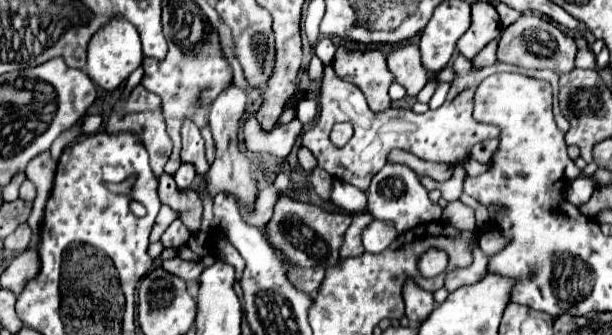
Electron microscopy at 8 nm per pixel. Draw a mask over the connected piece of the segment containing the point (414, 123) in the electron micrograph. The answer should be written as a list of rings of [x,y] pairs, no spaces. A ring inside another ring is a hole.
[[[457,56],[451,66],[455,70],[455,78],[451,82],[447,100],[437,110],[429,110],[425,114],[415,114],[413,110],[407,110],[407,108],[389,108],[383,112],[373,112],[367,106],[363,92],[355,84],[341,80],[331,66],[325,66],[323,86],[321,86],[321,96],[319,96],[321,112],[319,112],[315,124],[301,136],[301,144],[313,152],[319,168],[329,172],[331,176],[343,178],[345,182],[353,184],[355,188],[359,188],[363,192],[367,192],[371,178],[383,168],[383,164],[387,162],[387,154],[393,148],[403,148],[403,150],[419,156],[421,160],[449,164],[449,166],[455,166],[461,160],[467,160],[467,156],[475,144],[499,136],[497,126],[487,126],[487,124],[479,124],[473,120],[471,112],[473,112],[475,88],[489,74],[523,72],[523,70],[519,70],[511,64],[503,64],[503,62],[495,62],[485,68],[475,68],[473,62],[463,56]],[[337,122],[351,122],[353,130],[355,130],[349,144],[345,144],[345,150],[341,150],[329,142],[329,128]]]

